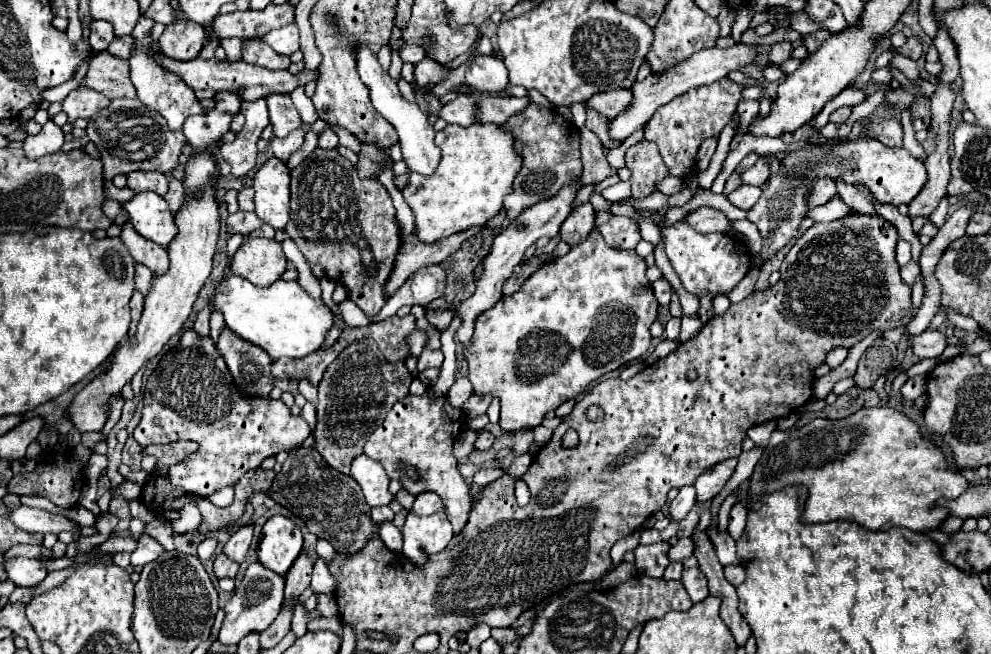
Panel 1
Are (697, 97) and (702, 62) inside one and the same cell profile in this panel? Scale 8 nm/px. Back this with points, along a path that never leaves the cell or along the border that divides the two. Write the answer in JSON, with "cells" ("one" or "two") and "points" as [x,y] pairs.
{"cells":"two","points":[[646,124],[660,106],[667,104],[676,96],[682,95],[685,91],[692,88],[711,85],[728,77]]}

